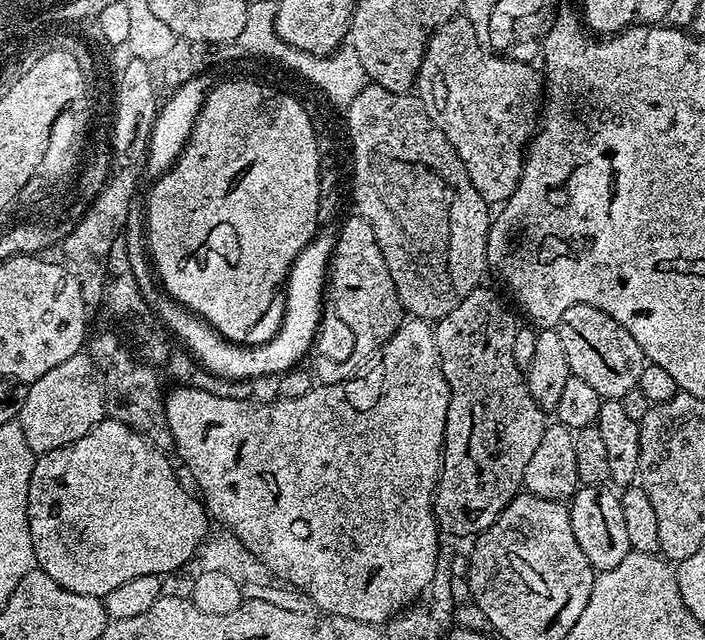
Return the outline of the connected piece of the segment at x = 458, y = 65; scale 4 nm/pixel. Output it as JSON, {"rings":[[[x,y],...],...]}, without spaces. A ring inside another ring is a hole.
{"rings":[[[449,22],[429,36],[420,67],[426,72],[428,68],[432,81],[429,82],[428,89],[424,92],[422,108],[436,131],[451,144],[456,157],[459,158],[472,179],[472,185],[476,187],[476,193],[480,195],[481,200],[489,206],[500,206],[516,189],[516,184],[522,174],[528,142],[537,131],[538,104],[536,108],[536,99],[539,96],[541,99],[542,84],[537,73],[535,76],[524,64],[518,65],[517,68],[508,68],[504,76],[500,76],[499,58],[487,56],[476,45],[475,38],[477,37],[471,31],[468,32],[463,32],[456,22]]]}

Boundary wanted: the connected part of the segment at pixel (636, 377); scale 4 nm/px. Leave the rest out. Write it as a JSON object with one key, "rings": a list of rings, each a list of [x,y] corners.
{"rings":[[[585,304],[570,306],[566,310],[566,314],[562,314],[562,318],[558,318],[555,329],[558,334],[558,342],[562,342],[562,354],[566,354],[566,362],[570,366],[572,375],[582,378],[582,382],[586,382],[587,385],[594,386],[594,390],[598,390],[601,398],[619,400],[628,391],[638,388],[646,363],[644,351],[638,346],[638,342],[634,342],[634,338],[630,338],[630,334],[623,326],[614,322],[614,318],[610,318],[610,314],[606,314],[600,308]]]}

